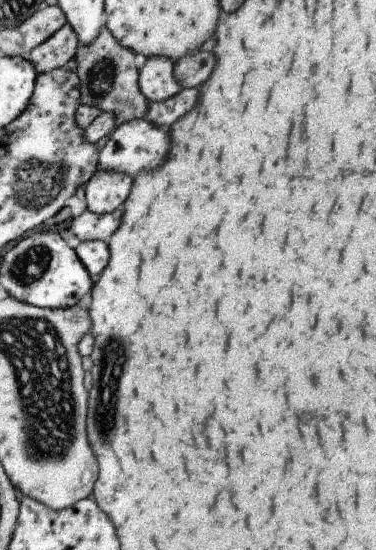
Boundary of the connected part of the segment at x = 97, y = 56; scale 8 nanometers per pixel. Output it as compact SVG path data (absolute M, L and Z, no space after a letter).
M101 26L97 37L87 45L78 44L76 74L79 76L81 104L97 106L102 111L112 111L116 116L115 128L132 119L142 119L149 102L140 90L139 74L136 66L136 54L123 47L108 30Z

